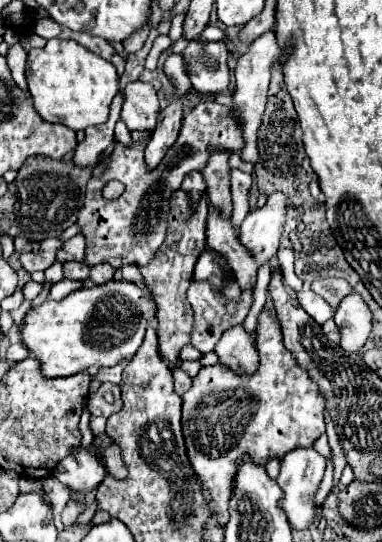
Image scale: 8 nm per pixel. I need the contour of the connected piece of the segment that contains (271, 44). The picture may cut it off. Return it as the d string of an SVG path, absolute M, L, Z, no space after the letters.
M269 28L265 34L261 34L245 54L241 54L237 58L237 66L235 66L235 80L237 80L237 86L235 86L235 94L233 94L233 100L235 100L235 106L233 110L243 118L243 134L245 134L245 146L241 150L241 158L247 160L247 162L257 162L257 128L261 124L261 116L263 116L263 110L265 110L265 102L267 102L267 86L269 86L269 80L271 80L271 66L281 62L281 56L283 56L283 50L277 42L277 36L275 36L275 30Z

